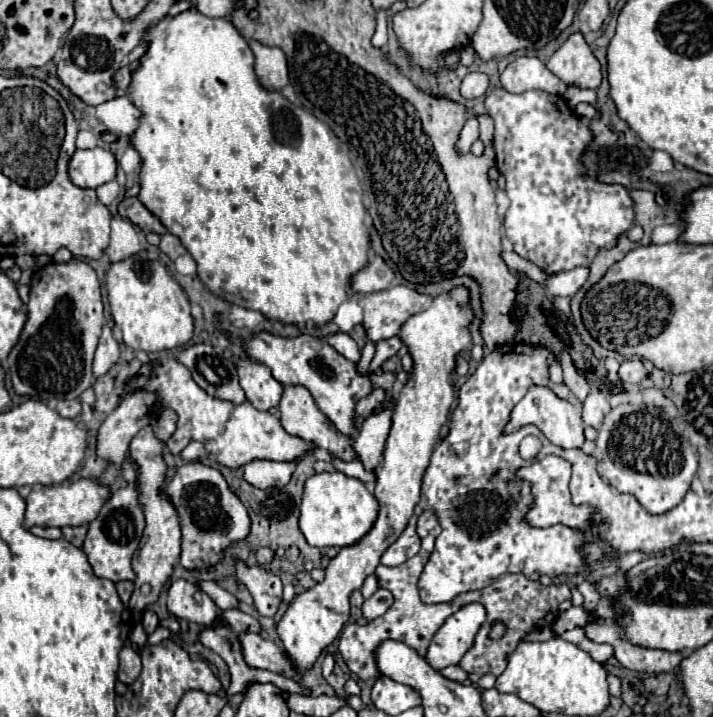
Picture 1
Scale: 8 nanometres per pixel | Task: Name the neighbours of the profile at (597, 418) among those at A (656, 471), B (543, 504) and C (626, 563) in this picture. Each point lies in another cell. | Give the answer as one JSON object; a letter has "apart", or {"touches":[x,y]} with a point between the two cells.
{"A":{"touches":[605,416]},"B":"apart","C":"apart"}

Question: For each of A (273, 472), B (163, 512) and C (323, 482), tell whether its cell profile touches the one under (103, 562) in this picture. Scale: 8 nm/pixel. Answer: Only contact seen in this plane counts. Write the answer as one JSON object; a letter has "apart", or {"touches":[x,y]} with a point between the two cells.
{"A":"apart","B":{"touches":[141,534]},"C":"apart"}

